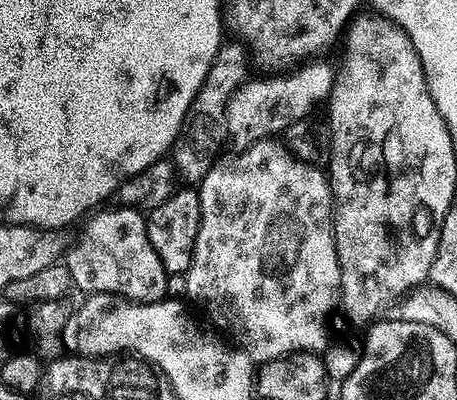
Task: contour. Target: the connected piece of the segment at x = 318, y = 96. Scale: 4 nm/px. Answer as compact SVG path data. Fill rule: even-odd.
M305 63L284 75L261 79L265 81L246 80L229 96L225 104L225 128L231 145L233 141L234 150L250 149L257 141L284 134L289 126L304 122L305 116L319 101L324 102L328 98L334 70L313 64L317 63Z

